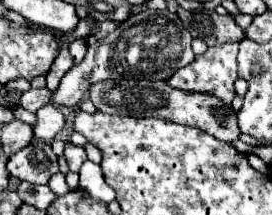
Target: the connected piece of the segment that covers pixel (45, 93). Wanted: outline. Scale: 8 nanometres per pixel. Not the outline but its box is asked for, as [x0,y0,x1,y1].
[17,88,51,112]

